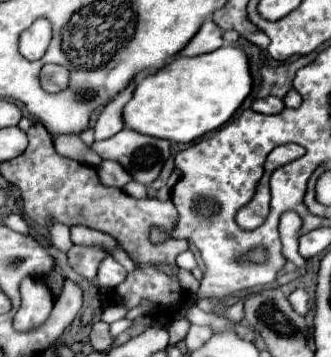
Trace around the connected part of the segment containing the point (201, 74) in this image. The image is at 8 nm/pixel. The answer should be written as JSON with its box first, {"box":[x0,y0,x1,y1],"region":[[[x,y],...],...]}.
{"box":[123,47,253,143],"region":[[[221,47],[217,51],[197,55],[197,57],[175,57],[167,67],[157,71],[155,75],[145,75],[133,93],[133,99],[125,105],[123,117],[129,127],[141,131],[143,135],[153,135],[159,139],[169,139],[175,143],[191,143],[197,137],[219,129],[225,125],[231,115],[239,109],[239,105],[247,99],[253,87],[253,77],[249,71],[249,59],[239,47]]]}

